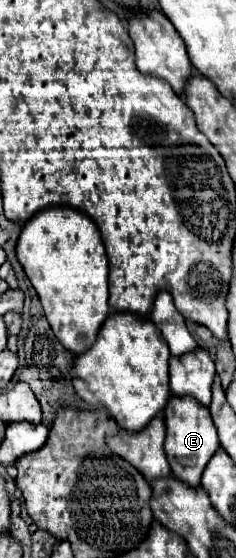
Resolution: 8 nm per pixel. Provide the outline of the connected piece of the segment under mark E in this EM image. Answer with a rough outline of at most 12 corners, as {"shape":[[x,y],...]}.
{"shape":[[172,396],[164,450],[172,476],[200,486],[220,448],[208,408]]}

